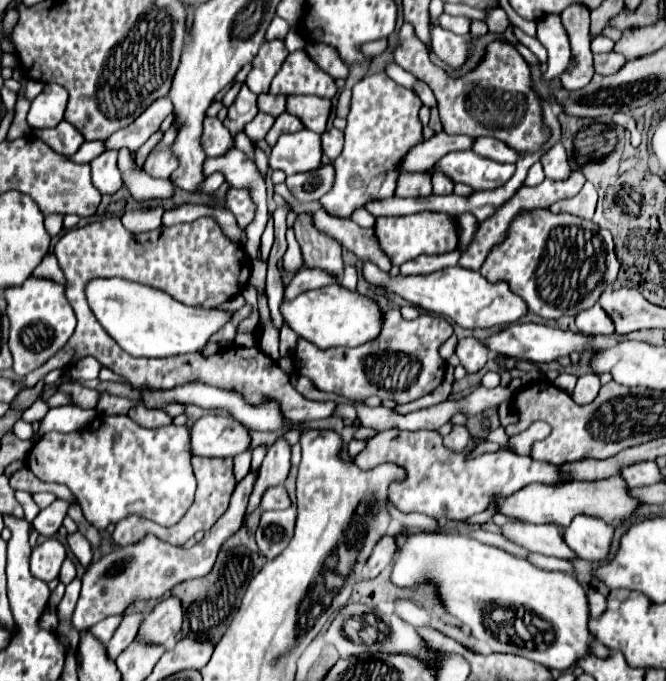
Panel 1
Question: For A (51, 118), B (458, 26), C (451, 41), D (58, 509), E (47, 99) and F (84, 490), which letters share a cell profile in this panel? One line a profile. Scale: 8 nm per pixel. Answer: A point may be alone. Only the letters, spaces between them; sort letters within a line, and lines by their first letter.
A E
B
C
D
F

